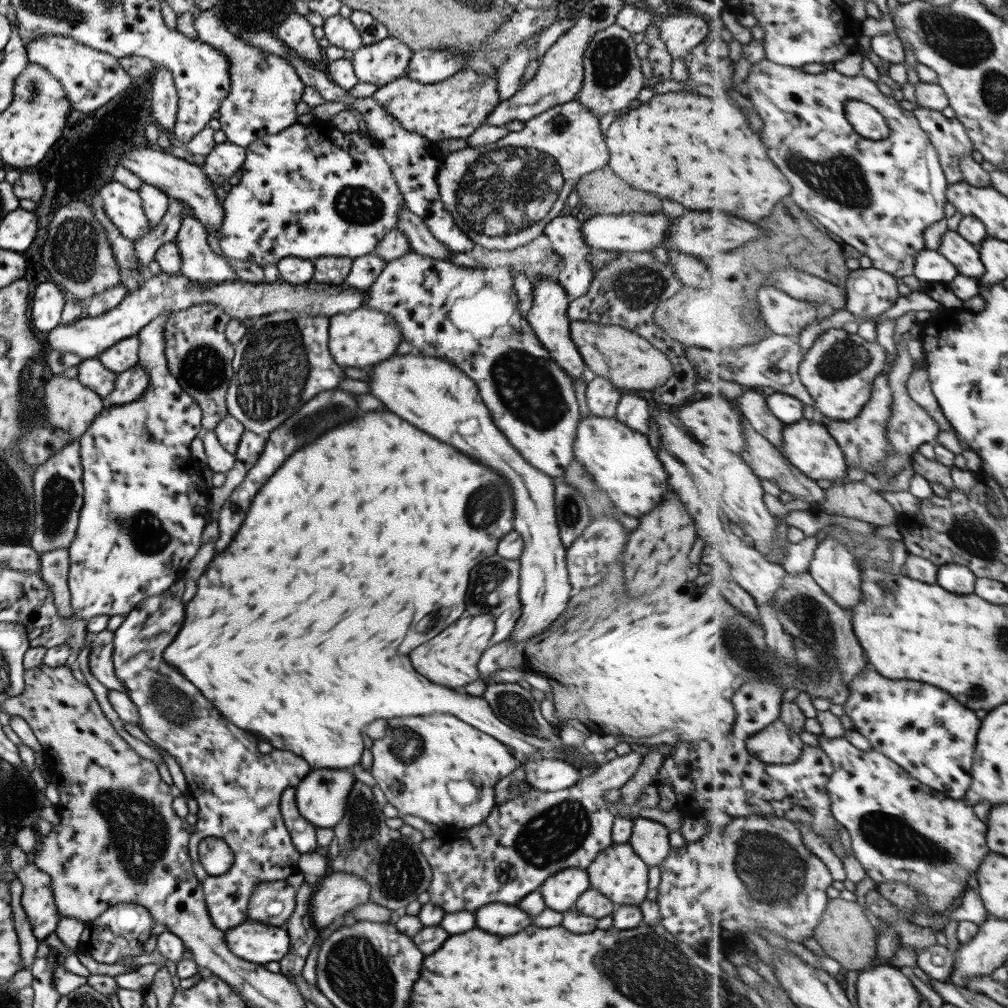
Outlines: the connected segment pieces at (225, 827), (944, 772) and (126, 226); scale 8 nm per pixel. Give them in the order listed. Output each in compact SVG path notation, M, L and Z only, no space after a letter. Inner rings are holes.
M169 591L151 595L137 603L119 627L113 631L111 662L115 677L123 683L125 694L135 704L139 713L139 728L147 738L167 751L177 761L185 781L187 781L187 795L196 803L198 812L196 822L188 838L188 855L191 861L193 875L202 888L205 907L211 923L220 931L226 931L241 924L247 919L247 903L249 893L257 882L271 882L287 879L291 874L297 874L297 861L300 852L293 846L280 814L281 792L289 787L295 787L311 771L310 767L295 754L273 750L271 754L259 754L257 744L251 734L227 724L197 690L193 690L187 680L159 680L159 678L179 678L171 668L163 664L163 648L173 640L179 626L183 622L183 604ZM205 837L220 838L233 853L233 862L226 875L210 876L205 873L198 860L197 847L199 841Z
M875 668L855 676L849 684L851 696L843 705L845 713L853 721L853 729L862 734L872 749L883 752L905 768L911 776L955 799L963 799L973 785L974 757L978 749L978 734L982 730L977 714L955 700L951 694L931 684L915 680L887 680Z
M111 180L97 193L105 215L125 239L133 242L135 237L147 231L147 218L143 214L141 200L134 190Z

